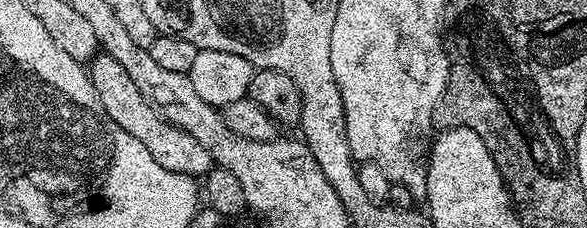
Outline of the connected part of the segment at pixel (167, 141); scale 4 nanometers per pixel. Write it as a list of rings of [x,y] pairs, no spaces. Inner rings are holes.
[[[96,54],[95,58],[90,60],[89,74],[105,113],[113,121],[117,121],[117,125],[121,125],[121,129],[125,129],[129,137],[137,137],[137,141],[141,141],[141,145],[149,149],[149,157],[153,157],[157,165],[169,169],[169,173],[181,173],[192,177],[206,176],[211,170],[213,160],[209,149],[204,149],[194,137],[189,137],[189,133],[177,129],[157,114],[149,105],[149,101],[141,97],[141,89],[133,85],[129,73],[125,73],[125,69],[117,61],[113,61],[113,57]]]

